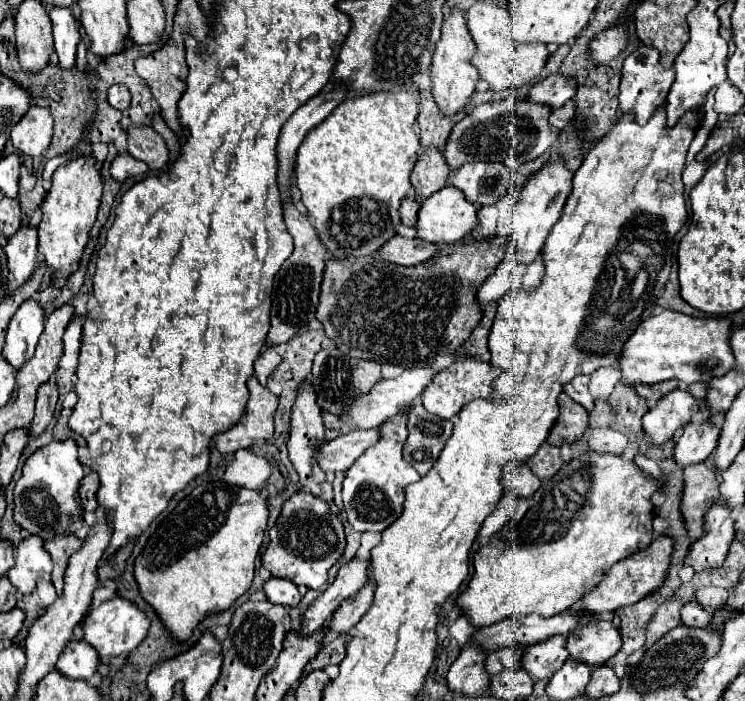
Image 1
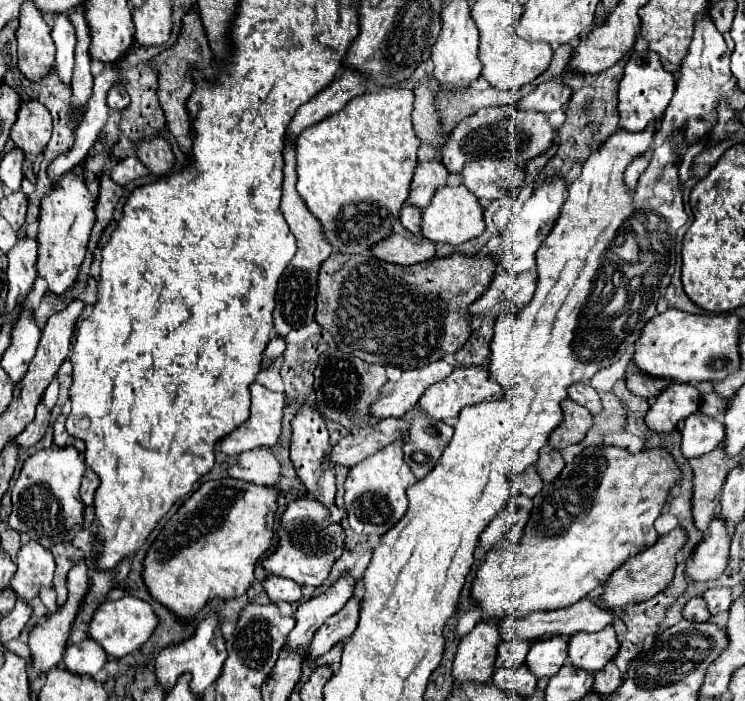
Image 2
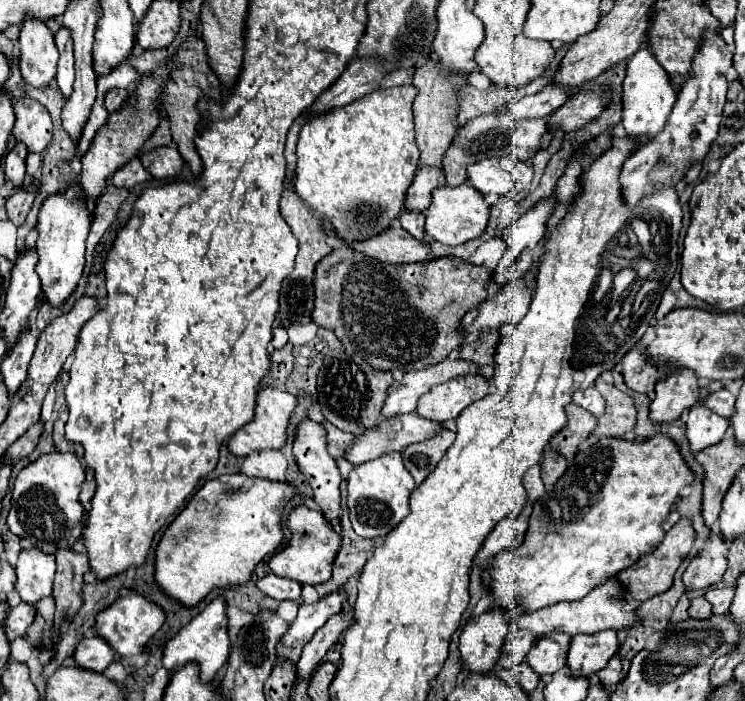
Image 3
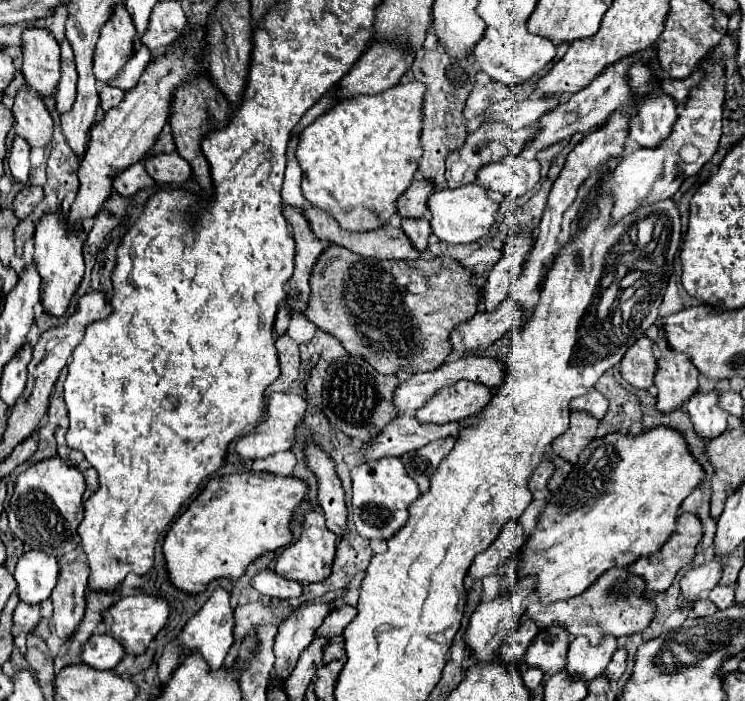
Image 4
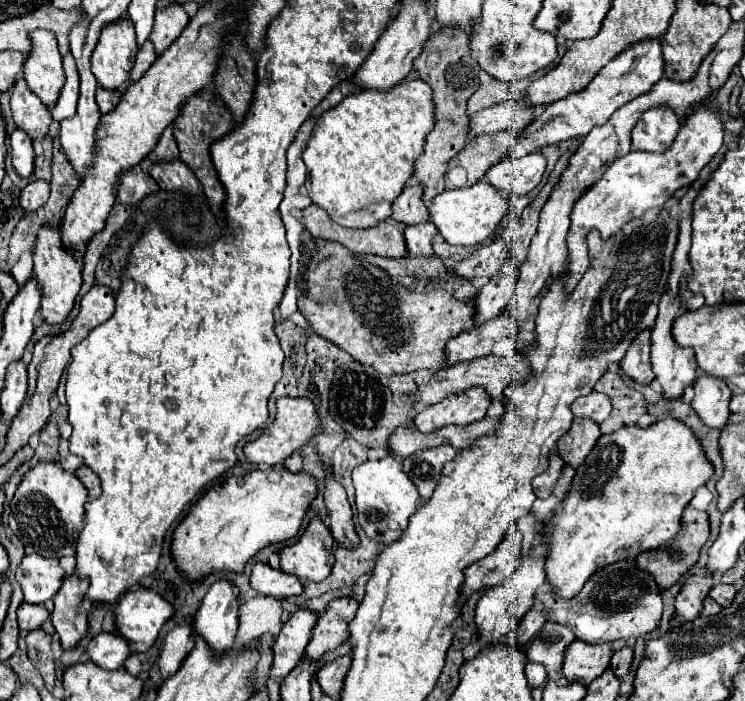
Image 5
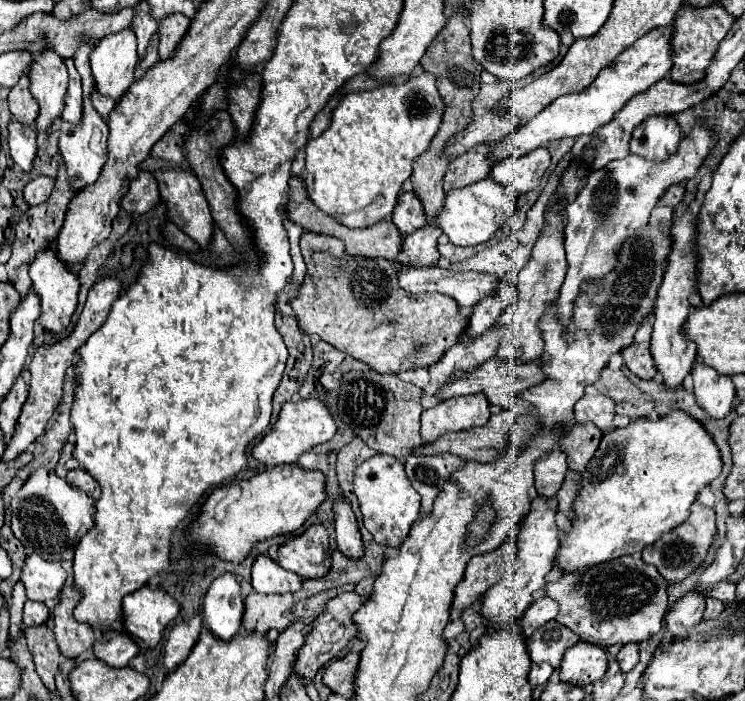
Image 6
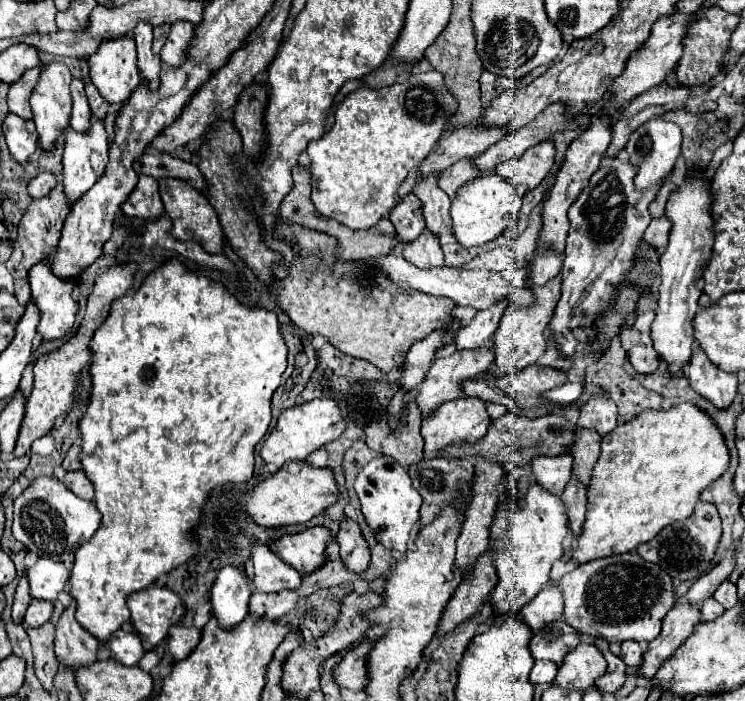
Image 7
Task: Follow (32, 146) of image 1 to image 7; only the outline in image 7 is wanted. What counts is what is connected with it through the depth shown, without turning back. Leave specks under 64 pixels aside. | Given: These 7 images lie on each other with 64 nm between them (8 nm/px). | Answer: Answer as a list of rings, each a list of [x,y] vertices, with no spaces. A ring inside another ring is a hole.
[[[40,66],[28,70],[22,74],[22,78],[16,84],[10,84],[8,92],[8,106],[14,114],[22,118],[32,118],[32,106],[30,106],[30,96],[32,90],[36,88],[36,82],[40,80]]]

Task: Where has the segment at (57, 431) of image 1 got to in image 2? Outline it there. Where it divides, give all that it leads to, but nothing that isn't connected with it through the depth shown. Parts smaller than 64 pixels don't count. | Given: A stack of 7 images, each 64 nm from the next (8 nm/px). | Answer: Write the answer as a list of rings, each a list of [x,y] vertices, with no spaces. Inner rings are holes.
[[[58,416],[56,422],[54,422],[54,444],[60,446],[60,448],[70,446],[70,442],[72,442],[72,438],[68,436],[68,432],[64,428],[64,420],[66,420],[64,416]]]

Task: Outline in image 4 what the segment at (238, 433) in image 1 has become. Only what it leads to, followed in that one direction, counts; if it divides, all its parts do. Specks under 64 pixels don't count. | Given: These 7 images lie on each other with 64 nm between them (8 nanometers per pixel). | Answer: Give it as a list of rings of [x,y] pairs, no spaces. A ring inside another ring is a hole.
[[[272,394],[270,402],[268,402],[268,418],[264,418],[250,434],[242,436],[236,444],[236,452],[246,458],[246,460],[258,460],[258,458],[268,458],[276,452],[286,452],[292,450],[292,446],[296,444],[296,428],[302,424],[304,414],[308,410],[308,402],[298,396],[298,394]]]

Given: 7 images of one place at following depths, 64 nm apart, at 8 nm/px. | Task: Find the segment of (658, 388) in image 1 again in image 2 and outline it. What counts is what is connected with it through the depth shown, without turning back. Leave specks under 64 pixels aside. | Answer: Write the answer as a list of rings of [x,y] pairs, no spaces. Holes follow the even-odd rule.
[[[632,360],[626,366],[626,386],[628,386],[628,390],[632,390],[638,396],[654,398],[668,384],[670,382],[664,380],[664,378],[656,378],[656,376],[650,376],[650,374],[642,372]]]

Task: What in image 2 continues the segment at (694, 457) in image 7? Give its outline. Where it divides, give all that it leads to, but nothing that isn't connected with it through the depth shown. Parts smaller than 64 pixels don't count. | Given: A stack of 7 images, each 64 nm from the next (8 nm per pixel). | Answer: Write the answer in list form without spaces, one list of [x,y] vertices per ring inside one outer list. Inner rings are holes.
[[[588,446],[570,464],[566,464],[554,482],[546,484],[534,498],[534,508],[524,528],[522,542],[512,544],[506,540],[490,550],[486,560],[478,566],[472,598],[484,608],[484,620],[498,616],[500,620],[504,616],[520,618],[536,610],[564,608],[594,592],[626,560],[656,544],[660,536],[654,528],[654,522],[668,502],[670,490],[680,480],[682,472],[666,448],[650,448],[632,454],[620,446]]]

